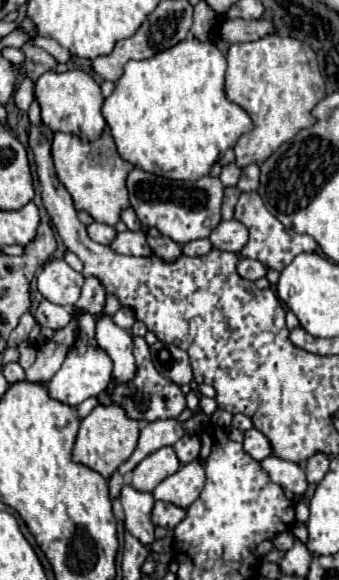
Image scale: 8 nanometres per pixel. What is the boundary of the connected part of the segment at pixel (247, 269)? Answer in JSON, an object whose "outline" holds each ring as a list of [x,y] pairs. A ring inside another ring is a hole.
{"outline":[[[240,259],[240,265],[238,265],[238,275],[240,277],[244,277],[244,279],[248,279],[248,281],[256,281],[256,279],[260,279],[260,277],[266,277],[266,267],[260,263],[260,261],[256,261],[256,259]]]}

